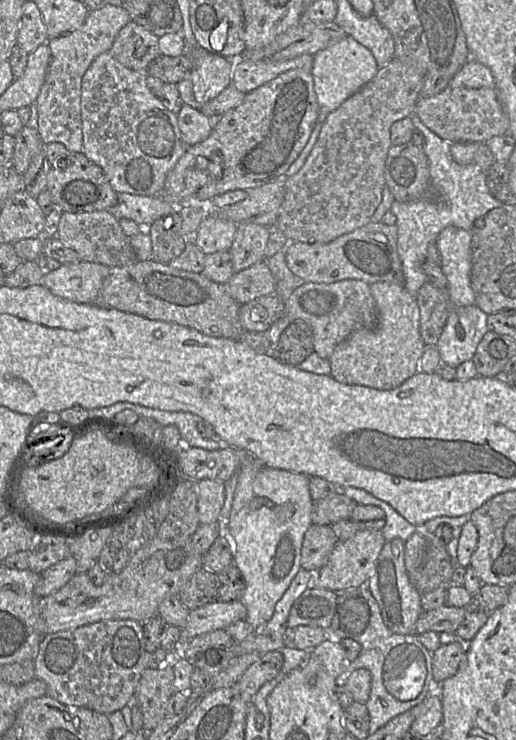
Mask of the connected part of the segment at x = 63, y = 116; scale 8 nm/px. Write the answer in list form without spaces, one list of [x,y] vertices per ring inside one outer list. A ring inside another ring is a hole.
[[[105,3],[97,10],[89,11],[84,23],[67,35],[49,39],[50,64],[45,81],[36,99],[38,132],[42,142],[62,143],[69,152],[83,151],[81,119],[82,78],[93,62],[102,53],[108,52],[119,31],[129,23],[130,16],[119,3]]]

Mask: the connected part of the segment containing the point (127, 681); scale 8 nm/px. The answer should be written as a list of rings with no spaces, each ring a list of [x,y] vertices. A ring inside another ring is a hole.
[[[131,619],[100,621],[78,628],[46,634],[34,659],[35,675],[47,685],[47,696],[69,707],[83,707],[109,715],[130,704],[143,671],[147,668],[143,623]]]

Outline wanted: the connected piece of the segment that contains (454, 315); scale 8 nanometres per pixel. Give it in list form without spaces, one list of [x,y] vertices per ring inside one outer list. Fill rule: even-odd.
[[[451,307],[447,322],[436,344],[442,362],[457,368],[471,360],[488,330],[488,315],[479,307]]]

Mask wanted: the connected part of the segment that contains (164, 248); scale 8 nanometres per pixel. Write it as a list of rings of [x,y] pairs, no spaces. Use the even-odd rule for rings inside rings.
[[[178,211],[169,213],[147,226],[151,237],[153,259],[169,263],[178,257],[190,241],[183,235],[182,217]]]

